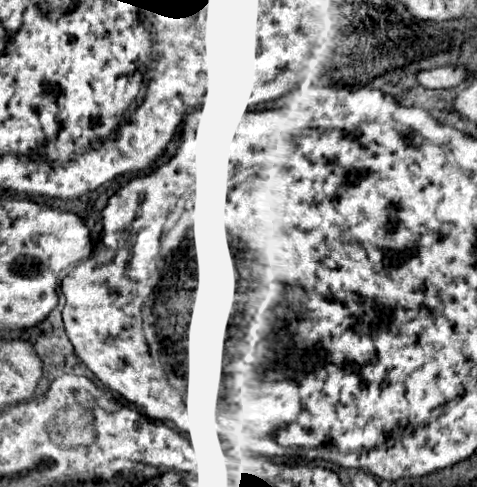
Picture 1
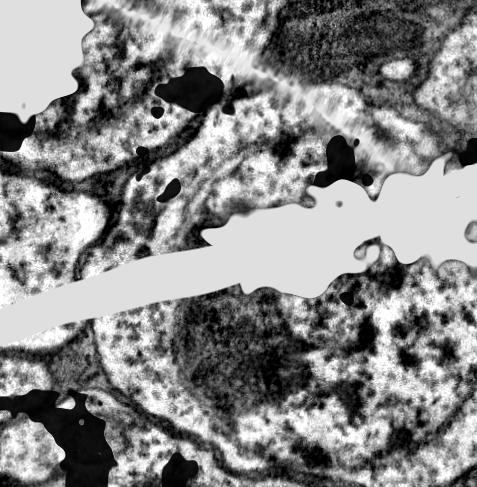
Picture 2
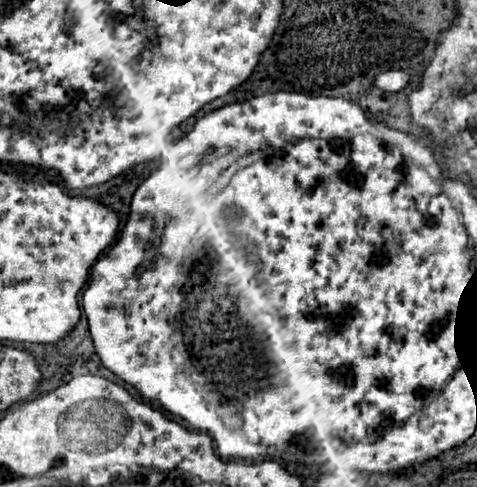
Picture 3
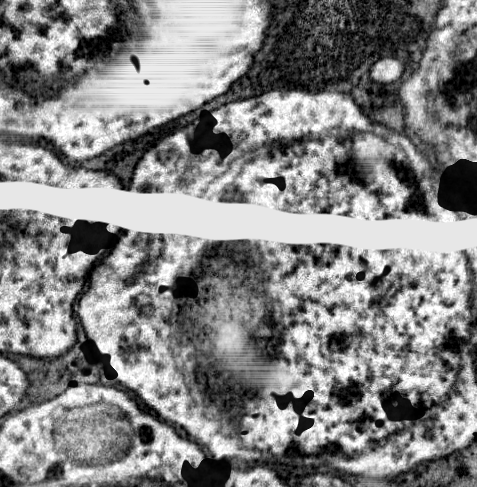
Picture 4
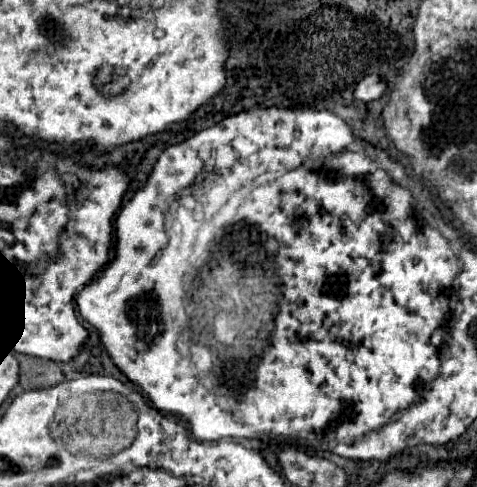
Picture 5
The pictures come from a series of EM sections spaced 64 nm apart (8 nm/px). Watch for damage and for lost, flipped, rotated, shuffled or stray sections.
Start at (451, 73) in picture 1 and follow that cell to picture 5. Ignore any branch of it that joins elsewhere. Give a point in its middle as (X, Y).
(372, 87)

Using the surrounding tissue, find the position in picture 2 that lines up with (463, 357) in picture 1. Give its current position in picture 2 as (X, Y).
(457, 378)

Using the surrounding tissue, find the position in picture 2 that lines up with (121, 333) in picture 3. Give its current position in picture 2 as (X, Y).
(128, 351)

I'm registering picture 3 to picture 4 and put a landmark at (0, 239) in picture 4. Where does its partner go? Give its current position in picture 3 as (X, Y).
(3, 231)

